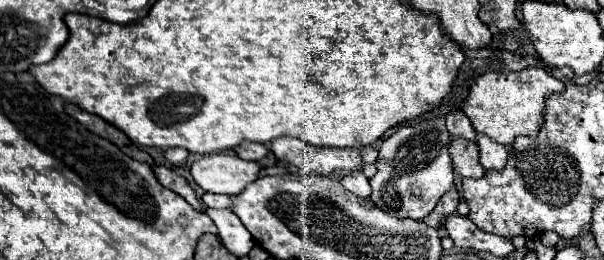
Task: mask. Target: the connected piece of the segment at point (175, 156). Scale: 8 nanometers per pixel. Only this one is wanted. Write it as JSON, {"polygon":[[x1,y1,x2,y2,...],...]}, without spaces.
{"polygon":[[166,148,166,150,162,150,162,152,164,152,164,158,166,158,170,164,174,164,174,166,184,164,184,160,186,160,182,148]]}

